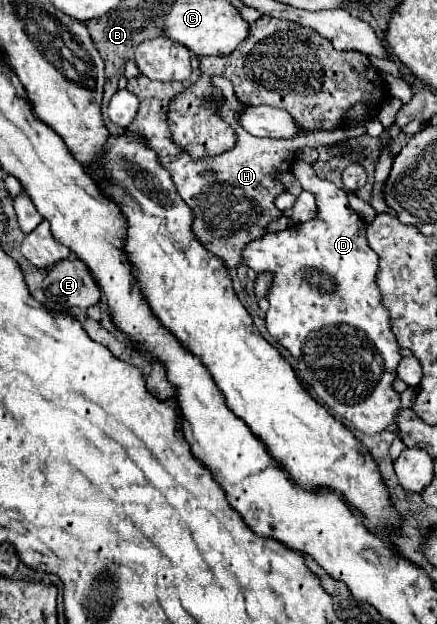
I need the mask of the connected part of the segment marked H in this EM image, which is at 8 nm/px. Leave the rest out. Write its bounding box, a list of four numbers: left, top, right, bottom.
[127,74,365,268]

